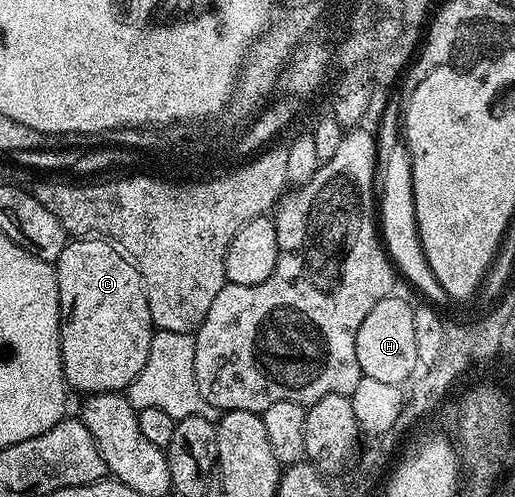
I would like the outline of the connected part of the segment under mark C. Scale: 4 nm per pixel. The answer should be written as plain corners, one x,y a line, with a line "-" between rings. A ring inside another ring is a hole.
99,239
69,240
54,264
58,279
60,350
65,382
81,395
119,394
127,390
146,365
154,332
148,293
144,290
140,272
114,246

